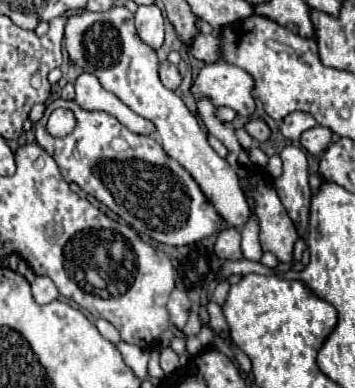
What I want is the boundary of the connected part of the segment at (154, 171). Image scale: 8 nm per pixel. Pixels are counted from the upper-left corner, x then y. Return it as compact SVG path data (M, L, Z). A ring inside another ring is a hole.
M55 99L47 105L43 119L35 123L35 137L37 143L57 161L61 175L67 183L77 183L83 191L93 195L97 201L101 201L105 207L109 207L113 213L117 213L125 223L129 223L141 237L149 237L163 245L189 245L199 239L205 239L217 231L219 215L215 207L205 199L195 179L175 161L171 159L161 143L153 135L137 135L123 127L113 115L107 115L105 111L83 111L75 101ZM65 107L73 109L77 125L75 129L65 137L51 137L45 131L45 123L53 109Z

